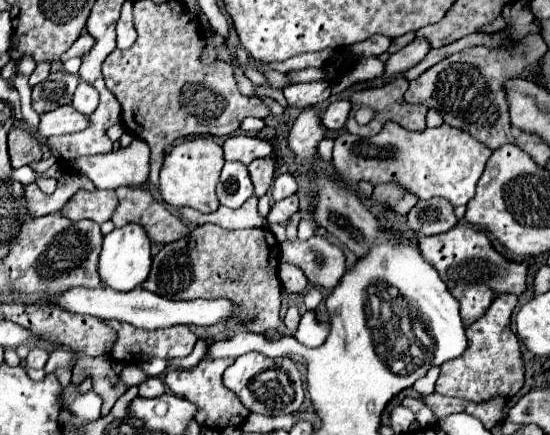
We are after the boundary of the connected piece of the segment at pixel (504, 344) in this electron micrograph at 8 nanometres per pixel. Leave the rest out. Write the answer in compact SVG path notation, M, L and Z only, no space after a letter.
M500 294L500 298L492 302L486 314L466 330L468 348L460 358L442 364L442 372L436 382L438 394L458 396L470 402L486 402L494 396L510 400L520 392L524 386L524 360L520 354L520 342L510 330L510 316L516 304L518 296Z

